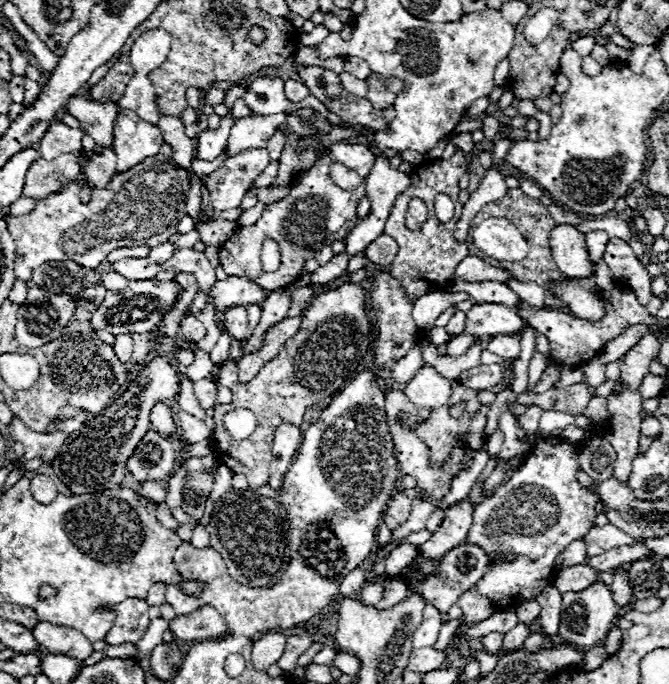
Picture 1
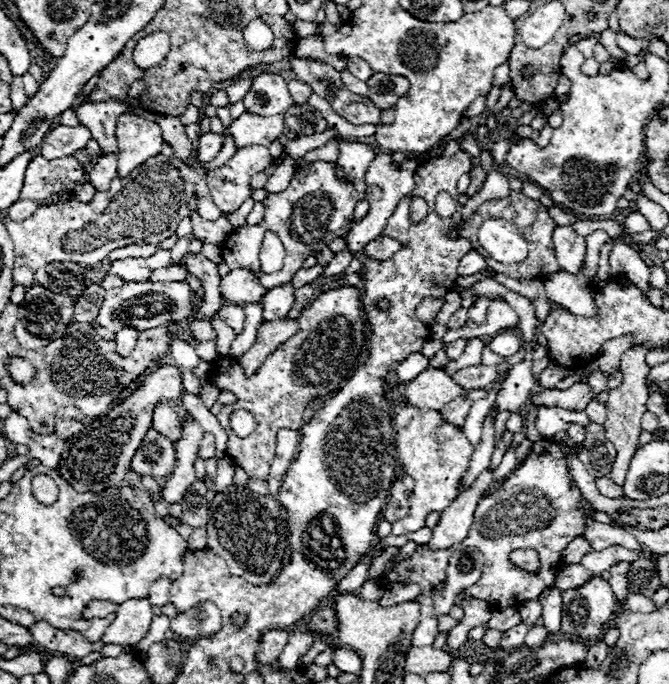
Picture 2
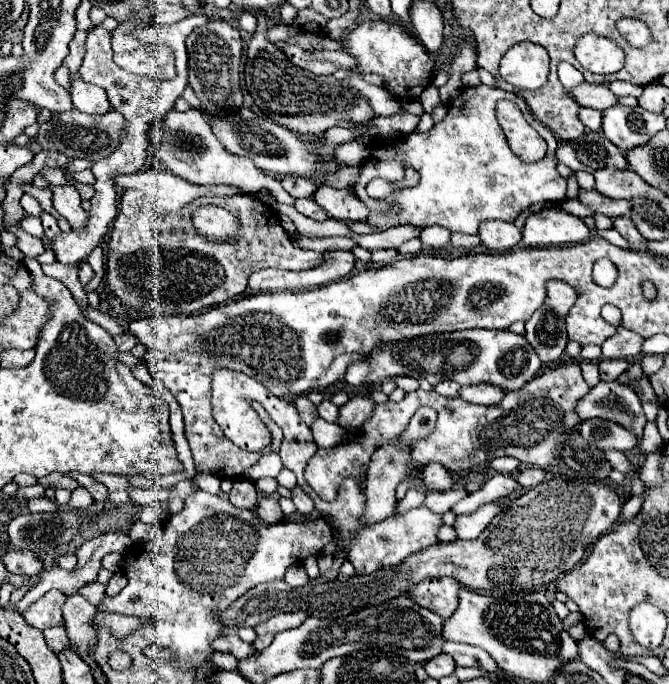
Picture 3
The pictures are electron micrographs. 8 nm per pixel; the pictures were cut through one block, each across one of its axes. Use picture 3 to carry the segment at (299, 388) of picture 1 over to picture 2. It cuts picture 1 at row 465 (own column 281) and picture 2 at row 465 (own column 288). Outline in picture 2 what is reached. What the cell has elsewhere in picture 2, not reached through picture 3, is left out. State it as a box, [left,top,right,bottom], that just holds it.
[208,288,368,480]

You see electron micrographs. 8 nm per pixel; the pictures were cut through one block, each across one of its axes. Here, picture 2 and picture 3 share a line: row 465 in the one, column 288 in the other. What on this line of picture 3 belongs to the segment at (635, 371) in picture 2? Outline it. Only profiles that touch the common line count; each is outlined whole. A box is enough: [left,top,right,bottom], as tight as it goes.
[256,612,306,634]

